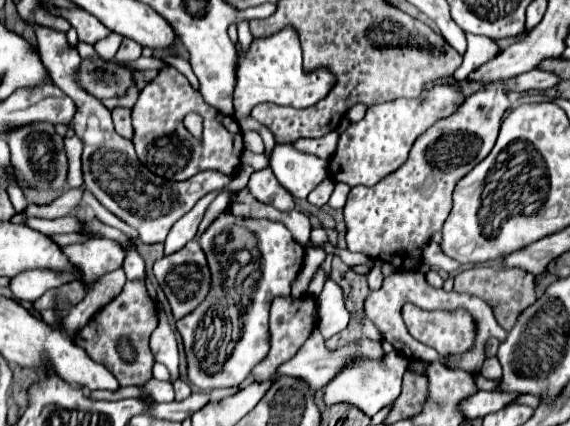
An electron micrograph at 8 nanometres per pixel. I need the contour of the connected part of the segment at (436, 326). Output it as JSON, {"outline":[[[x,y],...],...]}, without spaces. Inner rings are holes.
{"outline":[[[406,303],[402,309],[404,315],[404,323],[410,331],[410,335],[430,347],[434,347],[440,355],[440,359],[452,357],[452,355],[460,355],[470,351],[470,347],[474,347],[474,339],[476,339],[476,323],[470,317],[470,313],[466,313],[464,309],[456,309],[456,311],[422,311],[418,307],[414,307],[412,303]]]}

